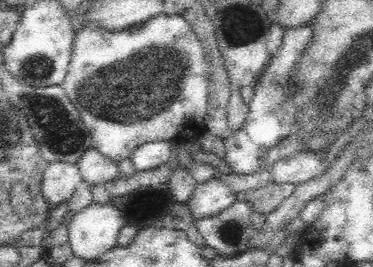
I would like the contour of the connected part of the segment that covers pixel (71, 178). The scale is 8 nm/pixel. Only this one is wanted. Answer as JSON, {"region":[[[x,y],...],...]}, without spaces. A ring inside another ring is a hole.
{"region":[[[54,162],[44,172],[42,194],[52,206],[58,206],[62,202],[68,202],[74,196],[80,182],[82,182],[82,176],[80,176],[78,164]]]}

